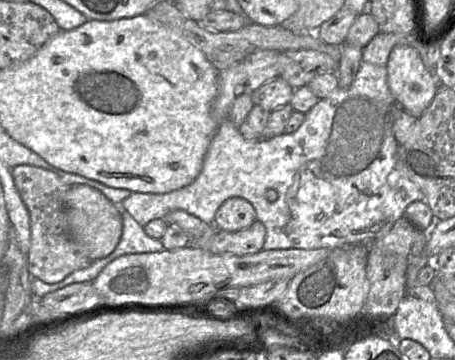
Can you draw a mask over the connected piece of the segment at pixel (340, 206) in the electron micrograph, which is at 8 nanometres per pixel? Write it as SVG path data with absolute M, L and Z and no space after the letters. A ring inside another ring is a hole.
M361 61L359 71L348 88L337 88L331 92L326 98L319 99L319 101L312 107L306 114L305 119L301 126L293 133L282 133L270 139L260 139L258 141L246 140L239 132L230 118L223 120L217 128L217 131L210 143L208 151L205 155L203 166L196 177L196 179L189 185L168 192L168 193L140 193L133 192L127 198L125 198L121 205L119 205L119 212L122 217L122 235L120 240L111 254L101 259L93 261L88 267L76 270L66 276L62 281L45 285L52 286L61 284L61 286L69 285L71 283L82 283L90 281L92 282L104 267L112 262L114 259L125 254L140 254L162 251L163 245L160 239L153 239L149 237L143 227L153 219L164 218L165 215L173 210L183 210L191 215L196 216L207 224L212 224L214 221L215 213L218 208L231 197L241 197L248 200L254 207L256 212L256 220L260 221L266 228L265 242L262 250L274 250L274 249L317 249L317 248L329 248L346 247L348 245L355 245L359 243L370 243L375 238L379 238L386 233L392 225L401 217L404 216L407 206L414 201L424 201L425 195L420 188L412 182L407 175L398 169L398 162L396 157L397 141L393 133L393 121L394 121L394 108L397 105L396 99L392 95L388 82L387 82L387 67L385 65L375 65L365 61ZM268 189L275 190L278 194L278 198L270 202L266 199L266 191Z

